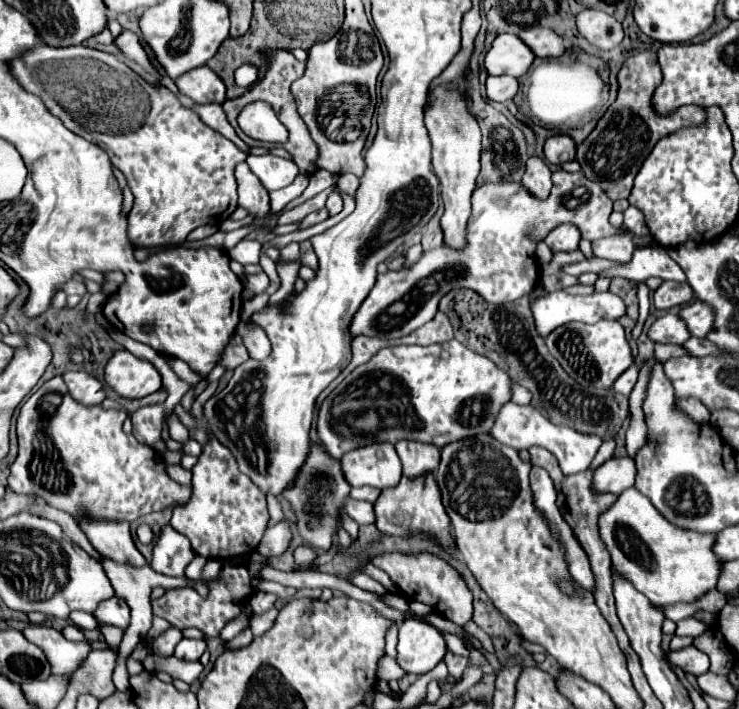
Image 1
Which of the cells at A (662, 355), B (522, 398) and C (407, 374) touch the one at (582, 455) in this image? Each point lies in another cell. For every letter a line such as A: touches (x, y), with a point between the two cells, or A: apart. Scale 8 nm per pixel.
A: apart
B: touches (520, 404)
C: touches (497, 414)

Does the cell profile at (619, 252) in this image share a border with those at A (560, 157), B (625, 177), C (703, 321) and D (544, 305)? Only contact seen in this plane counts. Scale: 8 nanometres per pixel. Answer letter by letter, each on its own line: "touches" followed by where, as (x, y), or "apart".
A: apart
B: apart
C: apart
D: apart

